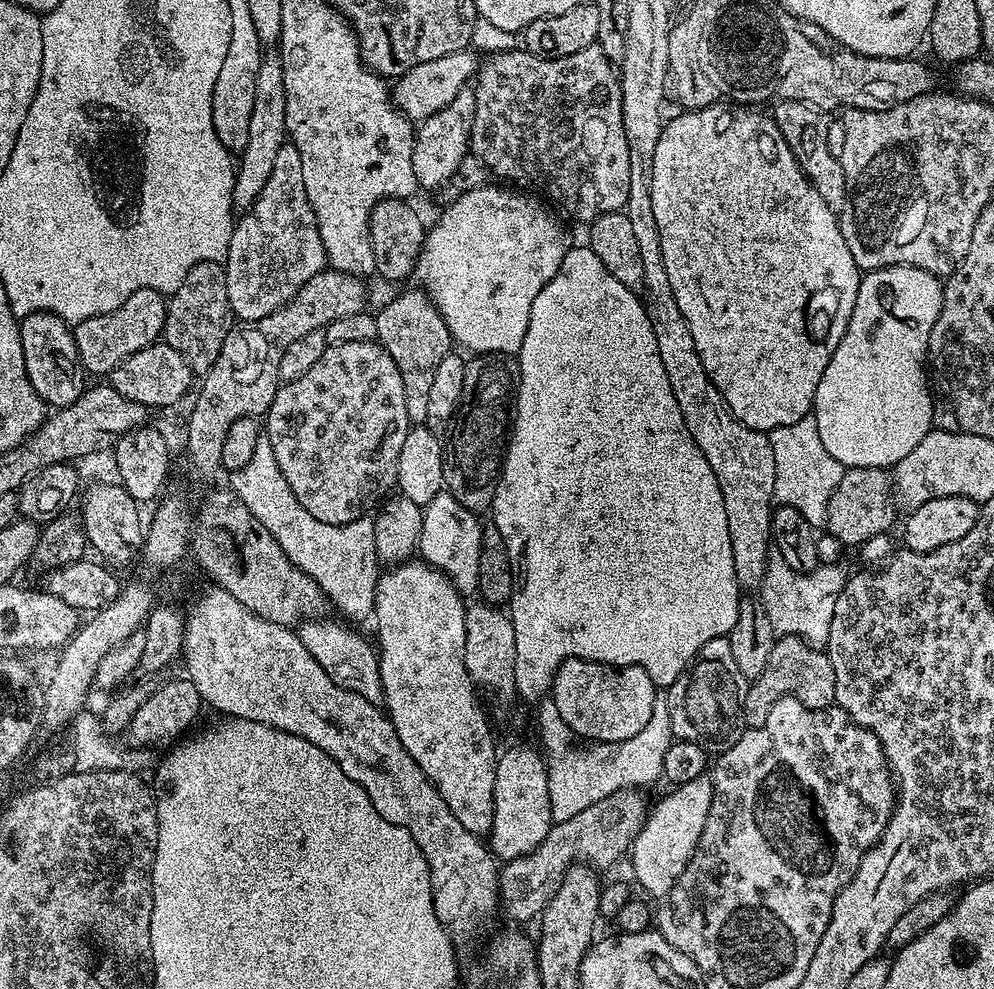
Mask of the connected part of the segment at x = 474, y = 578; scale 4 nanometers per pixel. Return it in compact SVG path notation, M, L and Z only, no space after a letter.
M447 490L440 491L432 501L423 505L423 510L419 559L431 568L447 574L461 596L471 597L471 592L475 593L480 586L478 558L482 554L481 517L466 510L466 506L462 506L462 502L458 502L458 498L454 498Z

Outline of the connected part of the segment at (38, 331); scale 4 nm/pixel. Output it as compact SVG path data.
M33 312L20 320L20 345L30 386L34 386L38 398L42 398L45 406L59 410L78 402L86 387L86 373L78 358L73 325L53 312Z

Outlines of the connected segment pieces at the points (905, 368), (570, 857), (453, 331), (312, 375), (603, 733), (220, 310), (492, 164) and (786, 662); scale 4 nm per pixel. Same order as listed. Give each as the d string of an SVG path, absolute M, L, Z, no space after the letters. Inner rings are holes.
M899 264L889 268L868 270L861 275L860 285L858 286L858 298L854 302L854 314L850 314L850 322L846 326L846 334L842 334L842 342L838 342L830 362L826 362L826 370L822 370L822 382L818 382L818 390L814 394L811 411L811 415L816 417L818 438L822 438L822 446L826 446L826 450L834 458L838 458L838 462L842 462L845 469L891 469L898 462L902 462L902 458L906 458L906 454L910 454L910 450L914 450L914 446L918 446L918 442L922 442L922 438L926 438L928 432L933 431L932 393L930 391L930 380L926 375L926 361L928 358L930 330L934 330L934 322L938 322L938 314L942 310L943 297L944 285L941 277L914 266Z
M621 790L602 798L602 802L594 802L594 806L586 806L586 810L574 814L574 818L555 821L549 833L546 834L546 838L542 839L532 853L509 859L499 869L502 912L520 924L526 923L527 920L535 921L554 898L558 888L562 886L564 875L573 864L583 862L592 869L602 870L602 868L610 867L611 864L618 863L623 856L625 859L629 855L632 843L638 838L645 822L648 821L650 800L648 802L644 795L645 793L640 790Z
M488 182L482 188L462 194L443 209L440 221L427 229L420 256L416 259L414 276L420 279L419 287L428 293L442 314L453 341L459 347L461 344L469 348L472 354L519 353L530 322L530 306L534 306L534 298L542 294L542 286L558 274L562 258L566 258L570 247L567 230L544 209L545 201L527 191L516 191L520 192L495 188Z
M373 341L329 344L322 358L302 378L277 387L274 402L266 413L266 438L274 446L282 478L290 482L294 498L318 522L327 524L349 524L362 519L396 488L398 457L402 455L402 442L406 442L409 427L402 374L398 374L398 366L394 366L394 358L387 350Z
M563 660L552 679L550 699L558 706L569 733L585 736L588 742L622 742L634 738L650 714L654 714L656 683L641 668L614 668L598 660Z
M207 260L194 266L190 270L190 274L186 274L182 286L178 286L178 290L167 297L166 303L168 309L164 319L163 343L178 350L178 354L182 354L182 358L186 358L186 362L192 367L193 373L209 372L214 366L218 354L222 354L222 342L226 342L228 331L234 326L230 298L226 294L226 274L223 263Z
M599 45L553 60L543 60L526 50L493 52L485 60L474 81L476 109L468 143L471 155L481 160L493 177L505 176L517 180L517 185L537 188L532 190L545 192L540 194L583 222L621 211L630 190L630 146L626 146L622 126L620 77Z
M797 636L779 637L774 650L770 650L770 662L766 662L766 670L762 670L759 678L748 685L743 723L750 728L763 726L766 714L770 714L770 706L783 696L793 696L807 708L830 708L836 704L834 666L830 666L827 651L817 645L807 644Z

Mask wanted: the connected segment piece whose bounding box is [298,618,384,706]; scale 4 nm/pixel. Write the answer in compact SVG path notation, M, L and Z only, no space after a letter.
M321 618L319 620L306 620L299 625L298 635L302 646L314 654L318 666L338 682L346 690L366 698L366 702L377 706L384 703L384 687L380 677L380 658L373 641L364 636L359 636L347 623L335 624L332 618Z

